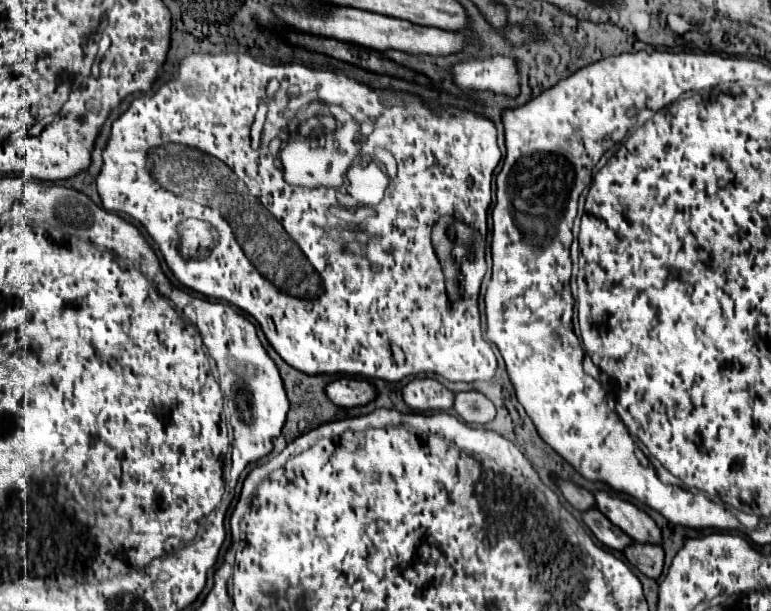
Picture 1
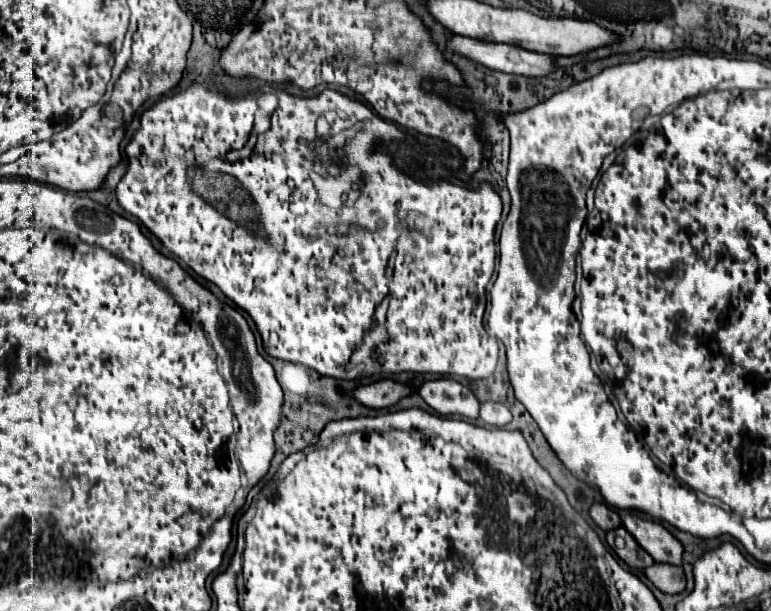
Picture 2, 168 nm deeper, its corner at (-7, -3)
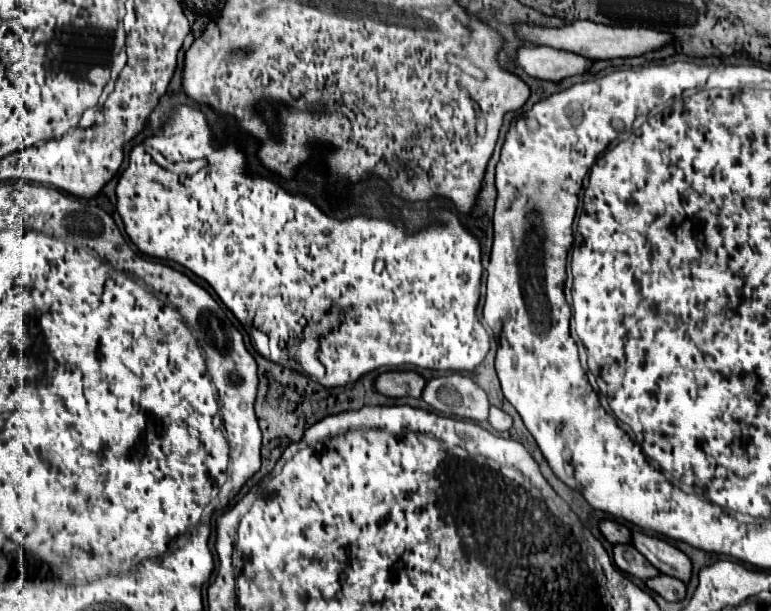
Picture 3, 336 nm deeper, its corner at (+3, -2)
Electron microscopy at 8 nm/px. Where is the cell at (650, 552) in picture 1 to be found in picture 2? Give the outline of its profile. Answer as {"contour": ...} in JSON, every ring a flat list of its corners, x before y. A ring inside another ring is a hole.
{"contour":[[653,564,645,570,645,576,653,582,655,588,659,588,665,594,679,594,685,590,687,584,683,568,671,564]]}

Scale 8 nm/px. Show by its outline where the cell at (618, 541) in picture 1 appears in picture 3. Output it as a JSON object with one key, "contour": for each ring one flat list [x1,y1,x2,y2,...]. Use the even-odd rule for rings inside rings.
{"contour":[[621,543,613,545,613,561,621,571,639,577,643,581,653,575,659,575,659,571,633,545,621,545]]}

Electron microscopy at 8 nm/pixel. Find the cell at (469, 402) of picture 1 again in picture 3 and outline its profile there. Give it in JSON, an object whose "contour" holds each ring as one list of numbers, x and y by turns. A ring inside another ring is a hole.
{"contour":[[497,407,489,409,489,419,487,421,495,431,507,431,511,427,511,423,513,423,513,419,505,411,501,411]]}

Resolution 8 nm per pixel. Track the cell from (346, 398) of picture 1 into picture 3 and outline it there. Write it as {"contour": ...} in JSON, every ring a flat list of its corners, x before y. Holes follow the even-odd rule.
{"contour":[[385,371,375,379,375,391,385,397,421,397,425,379,415,371]]}

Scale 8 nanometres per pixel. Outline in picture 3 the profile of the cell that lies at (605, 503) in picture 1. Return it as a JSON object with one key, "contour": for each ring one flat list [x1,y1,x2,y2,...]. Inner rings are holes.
{"contour":[[633,531,631,543,657,571,677,577,685,583,689,581,689,577,691,577,689,557,683,551,679,551,677,547,669,545,665,539,657,537,657,535,643,533,643,531]]}

